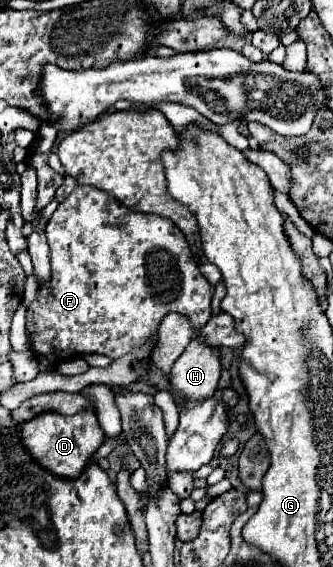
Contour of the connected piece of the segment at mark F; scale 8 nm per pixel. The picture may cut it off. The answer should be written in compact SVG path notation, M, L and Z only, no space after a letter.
M77 186L49 218L47 240L51 278L27 308L27 336L35 356L47 358L53 366L85 354L121 358L149 336L159 338L159 324L169 312L203 318L203 324L211 316L213 286L199 272L185 234L169 218L139 214L99 188Z

